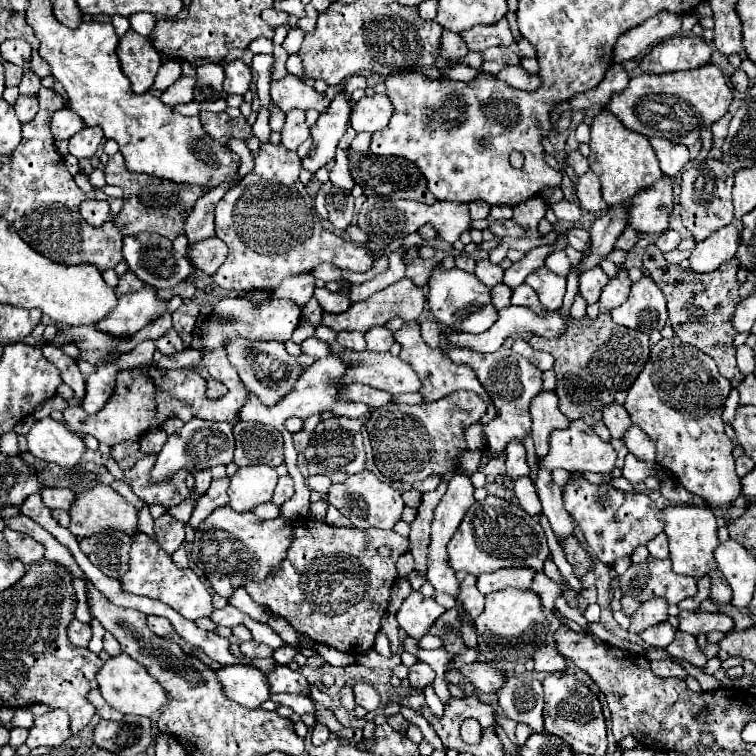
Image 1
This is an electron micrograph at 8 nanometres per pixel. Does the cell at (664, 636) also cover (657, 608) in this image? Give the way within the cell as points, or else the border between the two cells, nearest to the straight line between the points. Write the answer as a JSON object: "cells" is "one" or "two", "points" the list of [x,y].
{"cells":"two","points":[[639,634],[641,632],[644,632],[644,629],[651,628],[652,625],[657,625],[668,621]]}

